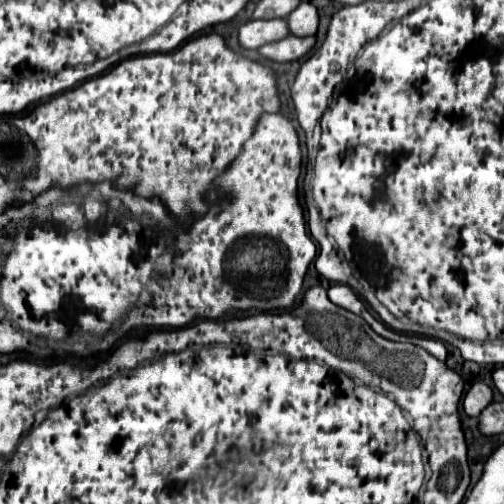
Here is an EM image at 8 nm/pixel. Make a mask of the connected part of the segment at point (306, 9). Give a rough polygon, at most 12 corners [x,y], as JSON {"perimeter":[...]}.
{"perimeter":[[302,2],[288,14],[292,36],[314,36],[318,10]]}

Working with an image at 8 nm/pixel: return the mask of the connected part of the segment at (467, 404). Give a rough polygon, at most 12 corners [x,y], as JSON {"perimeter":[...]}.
{"perimeter":[[484,382],[470,386],[462,400],[468,416],[478,416],[492,400]]}

